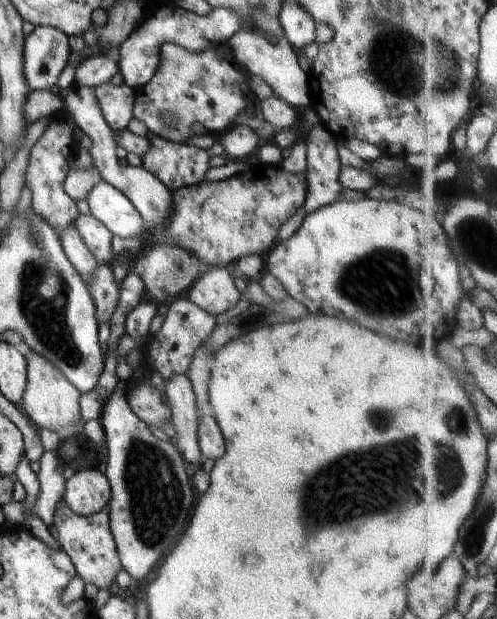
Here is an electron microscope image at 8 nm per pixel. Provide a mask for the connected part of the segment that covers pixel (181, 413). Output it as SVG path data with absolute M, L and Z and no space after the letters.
M175 374L171 380L164 382L163 388L177 434L173 441L174 446L185 461L200 465L203 456L197 434L200 416L197 414L197 399L190 378L187 375Z

